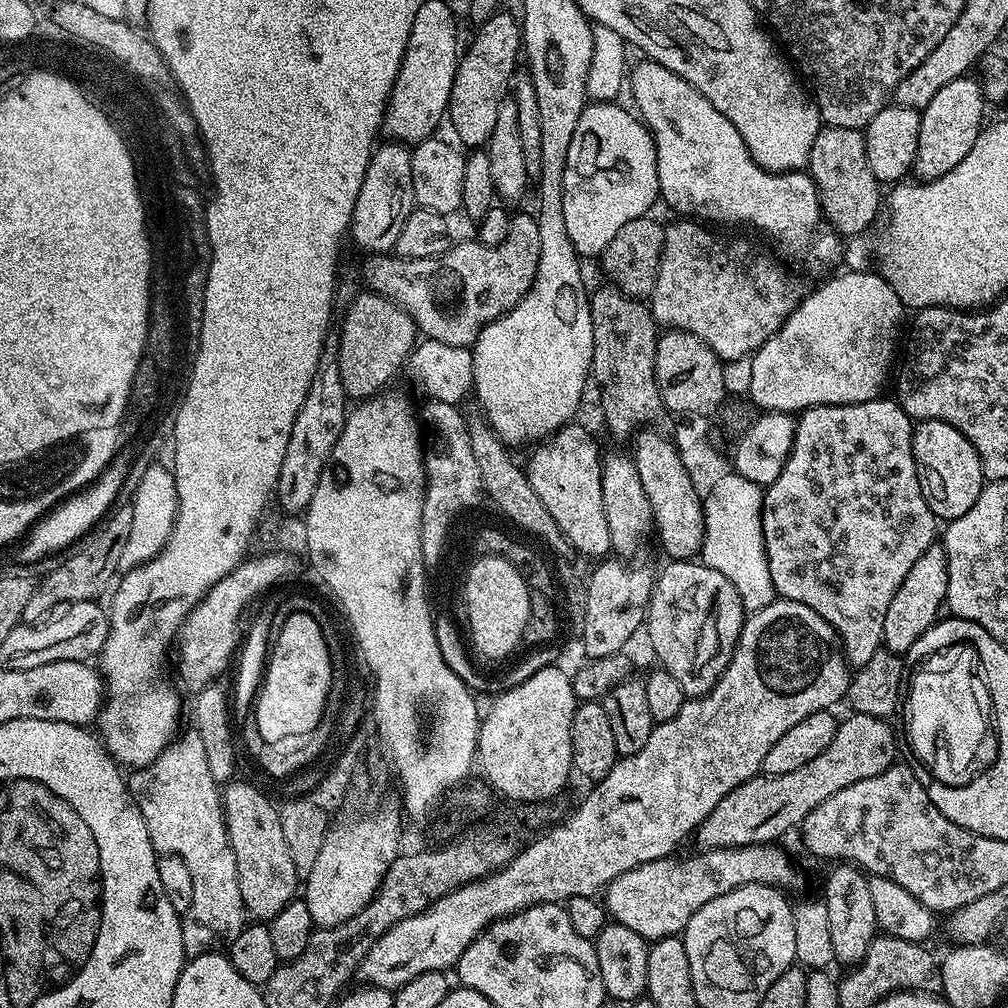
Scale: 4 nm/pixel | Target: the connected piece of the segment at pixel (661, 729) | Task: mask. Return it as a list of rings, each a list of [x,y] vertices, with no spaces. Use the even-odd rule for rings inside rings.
[[[779,598],[767,604],[762,610],[751,613],[744,621],[740,637],[736,639],[736,648],[732,652],[726,670],[706,695],[685,699],[682,710],[678,710],[678,714],[674,714],[674,718],[653,727],[650,738],[646,738],[646,746],[642,746],[642,750],[638,750],[638,754],[630,754],[617,759],[616,765],[610,770],[610,774],[606,774],[606,778],[595,781],[589,787],[592,789],[589,790],[588,797],[577,806],[576,813],[565,824],[558,825],[559,823],[557,823],[555,826],[549,827],[543,834],[537,835],[535,837],[537,840],[533,844],[532,841],[525,843],[520,853],[506,867],[500,868],[496,872],[489,872],[480,880],[463,884],[461,888],[455,888],[450,894],[438,898],[426,910],[422,910],[410,918],[402,918],[402,922],[390,926],[390,930],[386,930],[386,934],[382,934],[382,938],[378,938],[374,942],[374,946],[370,946],[366,958],[360,963],[358,969],[359,979],[364,979],[361,981],[373,988],[395,990],[402,987],[410,978],[416,978],[418,974],[424,974],[428,971],[444,972],[445,970],[455,969],[458,958],[462,958],[466,946],[470,946],[470,942],[474,942],[474,938],[478,938],[478,934],[484,931],[485,928],[490,927],[494,921],[513,916],[514,913],[526,910],[530,906],[560,904],[575,896],[599,897],[604,889],[608,887],[608,884],[614,882],[614,878],[618,878],[618,874],[626,874],[626,870],[634,870],[646,862],[654,862],[660,860],[663,856],[673,855],[679,849],[676,847],[687,836],[689,839],[695,833],[703,820],[710,814],[710,810],[714,810],[714,806],[718,806],[718,802],[722,802],[722,798],[726,798],[726,794],[730,794],[730,790],[742,786],[742,782],[746,782],[751,776],[760,772],[762,758],[766,758],[770,746],[774,746],[774,742],[778,742],[778,738],[782,738],[782,734],[786,734],[786,730],[790,730],[790,726],[802,722],[802,718],[810,718],[810,714],[835,709],[835,704],[839,700],[841,703],[848,695],[849,679],[850,665],[844,658],[836,632],[826,622],[826,618],[822,618],[822,614],[814,614],[814,610],[810,610],[810,606],[802,606],[802,602],[790,602]]]

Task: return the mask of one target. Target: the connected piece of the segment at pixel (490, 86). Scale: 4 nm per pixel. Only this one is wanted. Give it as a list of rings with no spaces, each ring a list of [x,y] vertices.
[[[497,10],[479,25],[476,37],[468,44],[468,49],[463,49],[459,57],[454,82],[448,99],[448,110],[446,113],[447,123],[452,123],[456,136],[461,140],[459,143],[465,149],[476,150],[487,145],[490,134],[494,131],[494,121],[498,118],[498,106],[509,95],[510,85],[514,73],[517,71],[516,59],[519,61],[522,56],[522,37],[520,35],[520,21],[515,15],[513,17],[505,10]]]

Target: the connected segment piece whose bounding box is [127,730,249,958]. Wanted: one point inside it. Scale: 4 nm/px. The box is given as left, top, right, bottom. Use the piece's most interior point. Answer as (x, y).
(181, 803)

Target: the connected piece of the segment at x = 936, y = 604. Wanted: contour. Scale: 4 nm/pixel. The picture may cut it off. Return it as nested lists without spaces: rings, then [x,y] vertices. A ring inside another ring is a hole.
[[[933,542],[910,566],[910,572],[906,574],[906,578],[902,578],[902,586],[898,586],[898,592],[894,594],[894,602],[890,602],[890,610],[886,610],[883,647],[887,651],[907,654],[910,646],[914,646],[914,642],[918,642],[918,638],[926,634],[926,630],[936,623],[945,607],[948,599],[947,585],[946,554],[939,543]]]

